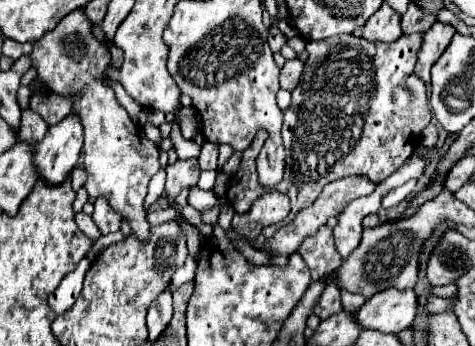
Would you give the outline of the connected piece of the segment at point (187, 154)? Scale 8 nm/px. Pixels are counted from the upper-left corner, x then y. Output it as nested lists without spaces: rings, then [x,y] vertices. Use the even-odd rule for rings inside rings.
[[[174,122],[174,126],[172,126],[170,138],[172,138],[174,146],[176,146],[178,158],[186,160],[186,158],[196,158],[196,156],[200,154],[200,146],[198,146],[196,142],[192,142],[192,140],[184,140],[182,134],[180,134],[180,130],[178,130],[178,124],[176,124],[176,122]]]

